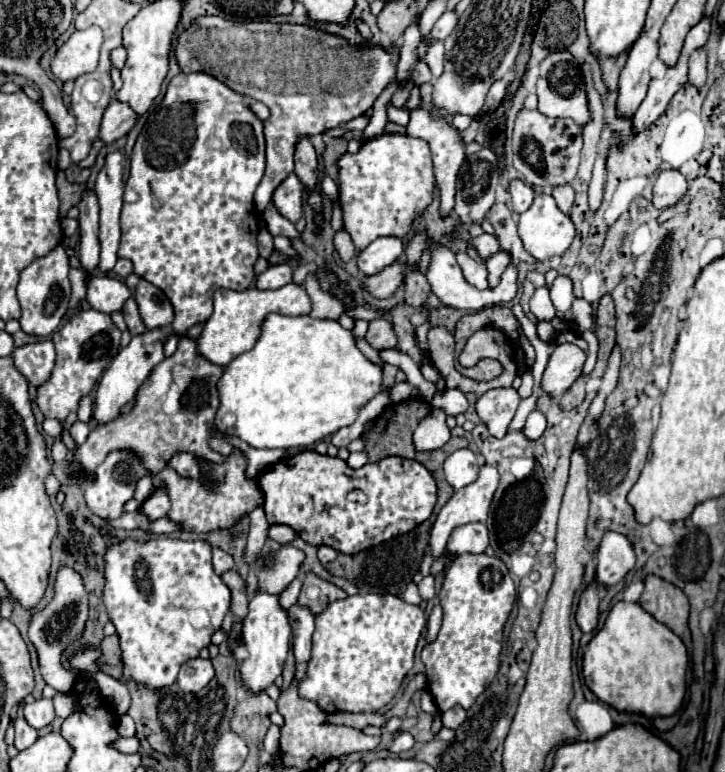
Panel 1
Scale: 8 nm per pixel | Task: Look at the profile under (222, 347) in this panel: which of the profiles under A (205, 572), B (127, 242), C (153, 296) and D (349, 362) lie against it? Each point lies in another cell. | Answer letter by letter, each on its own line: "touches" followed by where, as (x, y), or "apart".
A: apart
B: touches (224, 288)
C: apart
D: touches (261, 331)

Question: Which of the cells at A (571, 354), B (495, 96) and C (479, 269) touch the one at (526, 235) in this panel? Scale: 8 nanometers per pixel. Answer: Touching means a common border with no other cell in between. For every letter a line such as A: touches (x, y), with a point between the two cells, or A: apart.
A: apart
B: apart
C: apart

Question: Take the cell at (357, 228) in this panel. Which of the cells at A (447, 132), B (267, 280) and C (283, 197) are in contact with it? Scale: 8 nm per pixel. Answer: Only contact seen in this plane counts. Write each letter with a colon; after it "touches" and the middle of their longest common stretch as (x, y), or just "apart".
A: touches (430, 151)
B: apart
C: apart

